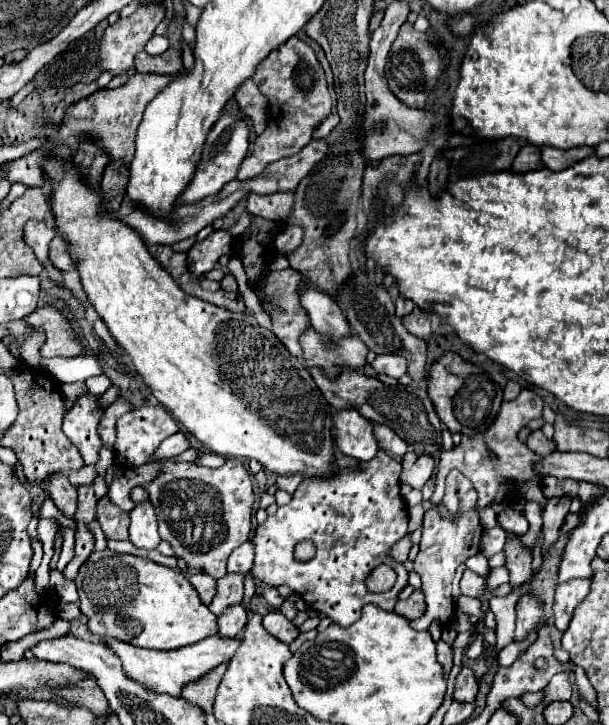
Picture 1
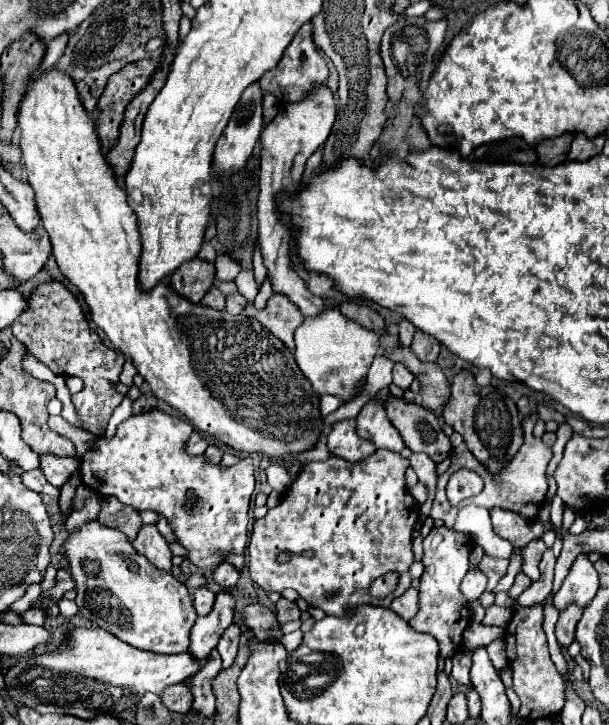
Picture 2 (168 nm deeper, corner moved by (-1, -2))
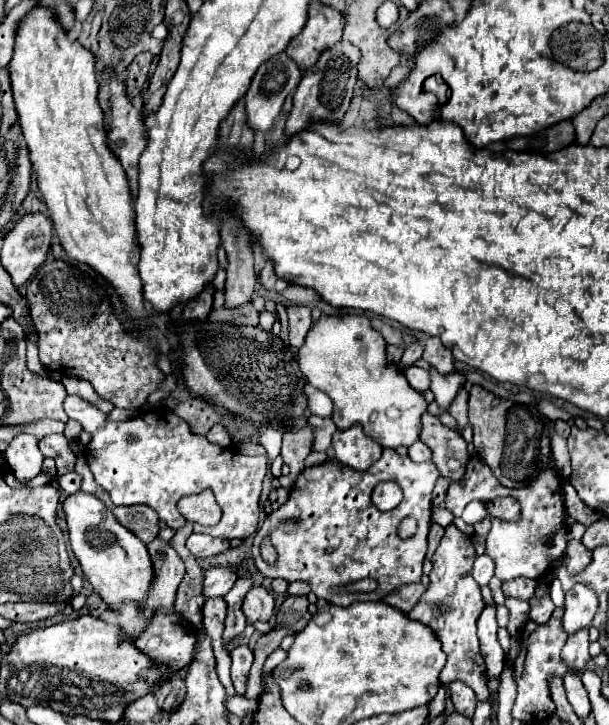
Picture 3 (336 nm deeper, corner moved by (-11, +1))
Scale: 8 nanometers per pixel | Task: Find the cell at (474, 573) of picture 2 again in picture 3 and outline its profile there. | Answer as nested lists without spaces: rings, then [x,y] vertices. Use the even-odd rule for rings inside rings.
[[[487,554],[477,556],[475,564],[473,564],[473,578],[477,580],[477,584],[479,586],[489,584],[491,576],[493,576],[493,562],[491,562],[491,558]]]

